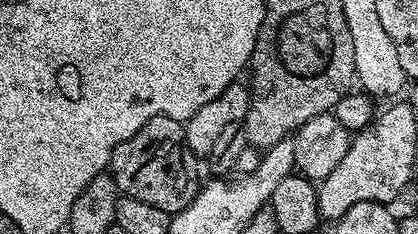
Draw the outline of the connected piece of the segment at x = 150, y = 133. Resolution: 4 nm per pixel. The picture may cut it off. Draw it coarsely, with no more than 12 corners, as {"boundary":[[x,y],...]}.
{"boundary":[[152,116],[112,152],[117,193],[169,214],[198,191],[183,123]]}

